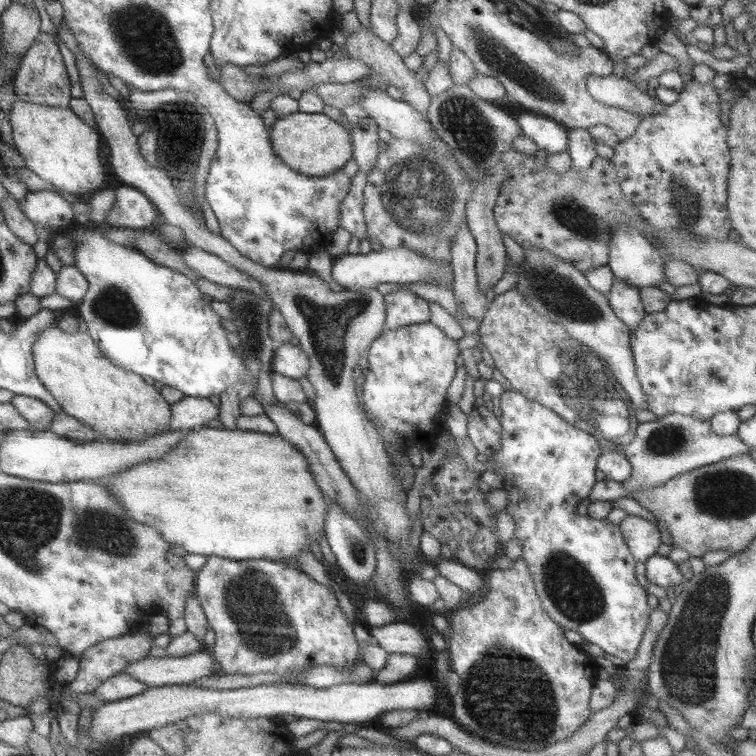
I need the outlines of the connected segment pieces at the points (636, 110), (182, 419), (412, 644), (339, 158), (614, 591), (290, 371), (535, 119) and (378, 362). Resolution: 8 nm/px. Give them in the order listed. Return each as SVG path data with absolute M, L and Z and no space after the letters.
M591 74L585 75L584 82L587 92L597 102L623 108L640 119L656 116L653 111L655 99L648 96L647 92L639 90L624 76Z
M184 396L171 405L171 423L165 427L165 432L187 430L195 426L200 428L213 418L218 418L218 406L212 404L210 398Z
M395 621L379 627L368 626L367 632L387 654L423 656L427 652L433 652L430 642L419 628L408 621Z
M298 111L277 117L268 129L267 136L271 141L273 153L291 170L305 174L305 176L323 178L339 168L343 168L345 162L352 156L352 140L349 131L325 114Z
M508 389L503 391L500 396L500 409L501 416L499 417L499 424L501 424L501 447L499 451L495 452L490 458L495 460L497 466L495 466L495 473L501 478L501 489L508 495L507 506L505 506L505 512L509 512L510 518L514 523L513 539L516 538L521 543L521 555L520 557L525 560L527 564L527 570L533 578L534 590L538 596L543 611L547 613L547 616L556 622L559 626L566 630L574 630L578 632L583 638L584 642L591 642L596 644L603 650L604 653L617 656L625 663L631 660L637 652L639 643L641 642L642 634L647 626L649 612L651 608L647 606L646 597L649 594L643 590L633 573L633 567L635 566L635 559L629 552L629 547L625 544L625 540L620 532L618 524L611 524L606 519L594 520L589 516L579 516L575 511L577 505L587 498L593 484L595 484L594 472L596 469L597 458L600 456L602 448L599 447L597 438L593 434L587 434L584 430L578 429L576 426L565 422L558 414L555 414L549 408L541 406L539 403L525 398L520 395L519 392Z
M287 342L274 347L271 366L273 372L298 380L307 376L309 360L301 348Z
M528 110L519 114L516 122L521 135L529 138L546 157L567 150L568 131L560 123Z
M421 322L399 327L395 330L383 329L377 338L372 340L367 352L368 363L361 388L361 401L358 401L366 418L373 424L375 432L381 436L385 451L395 446L399 458L409 459L411 448L433 448L437 436L444 428L441 412L447 409L445 394L453 376L455 376L455 358L460 354L457 340L448 338L440 328L431 322Z

